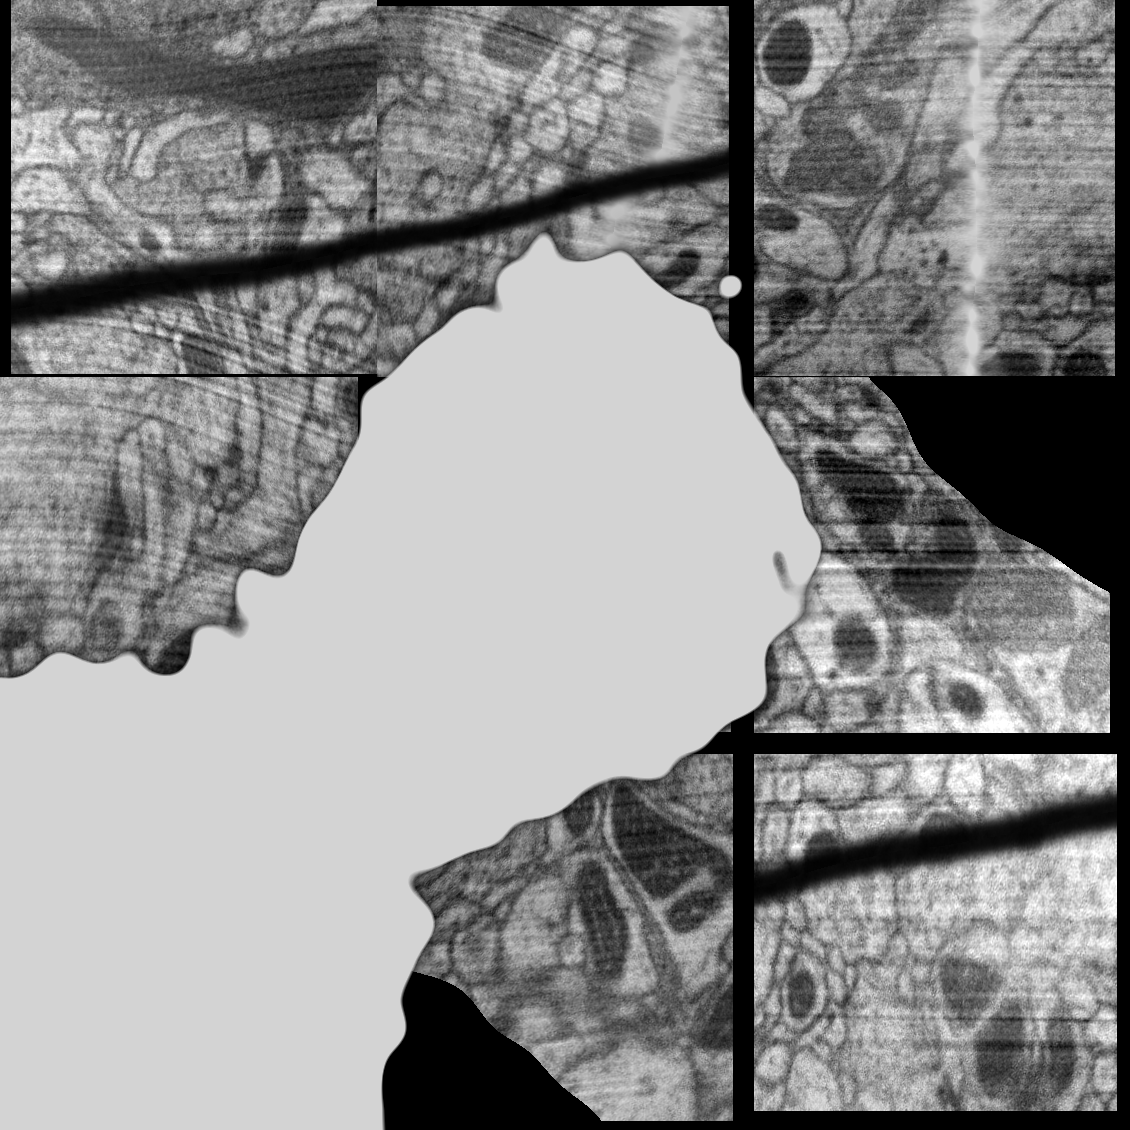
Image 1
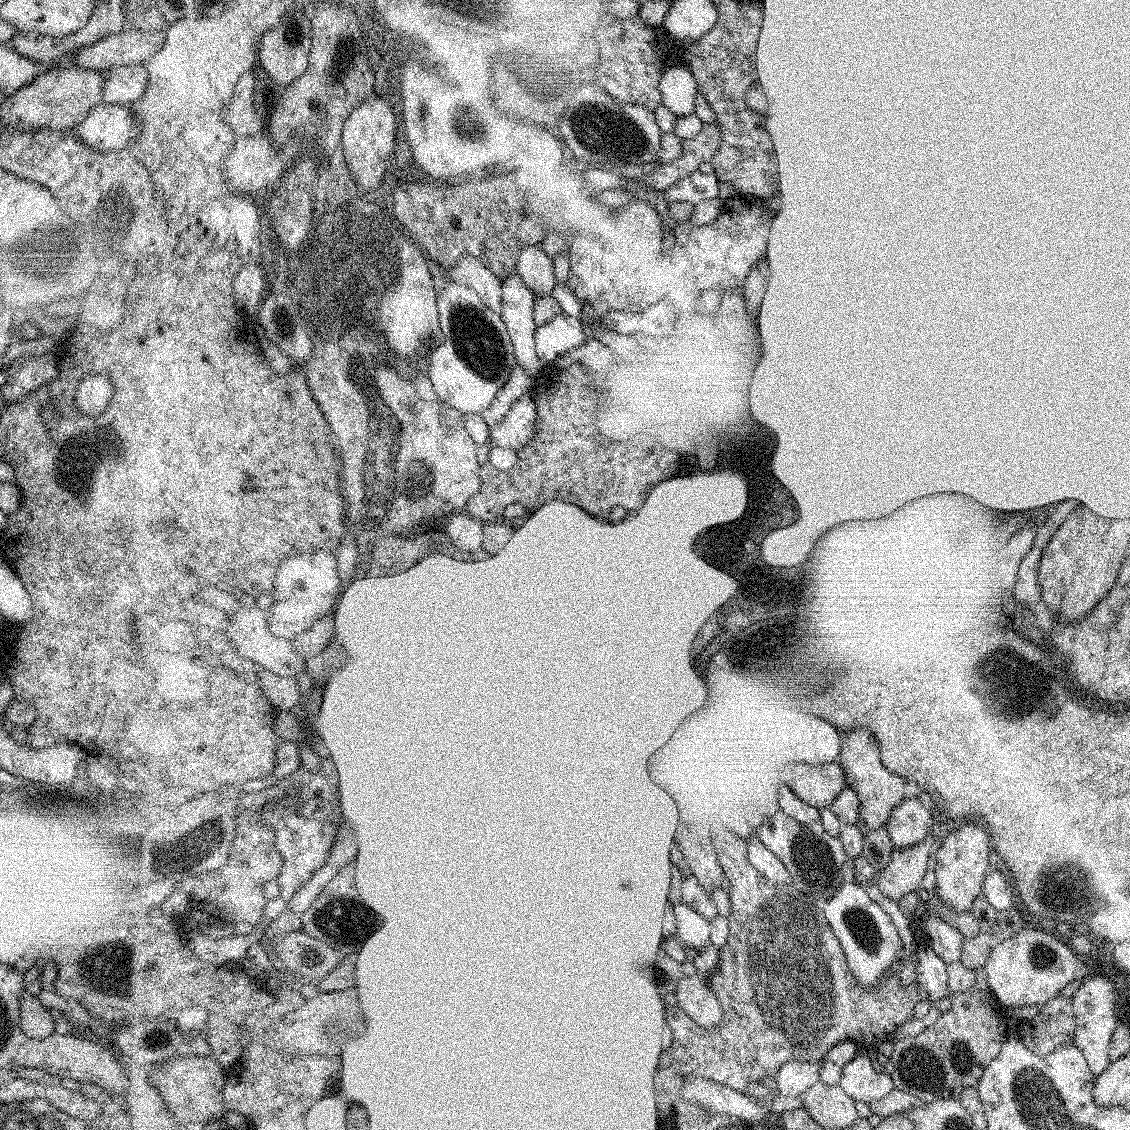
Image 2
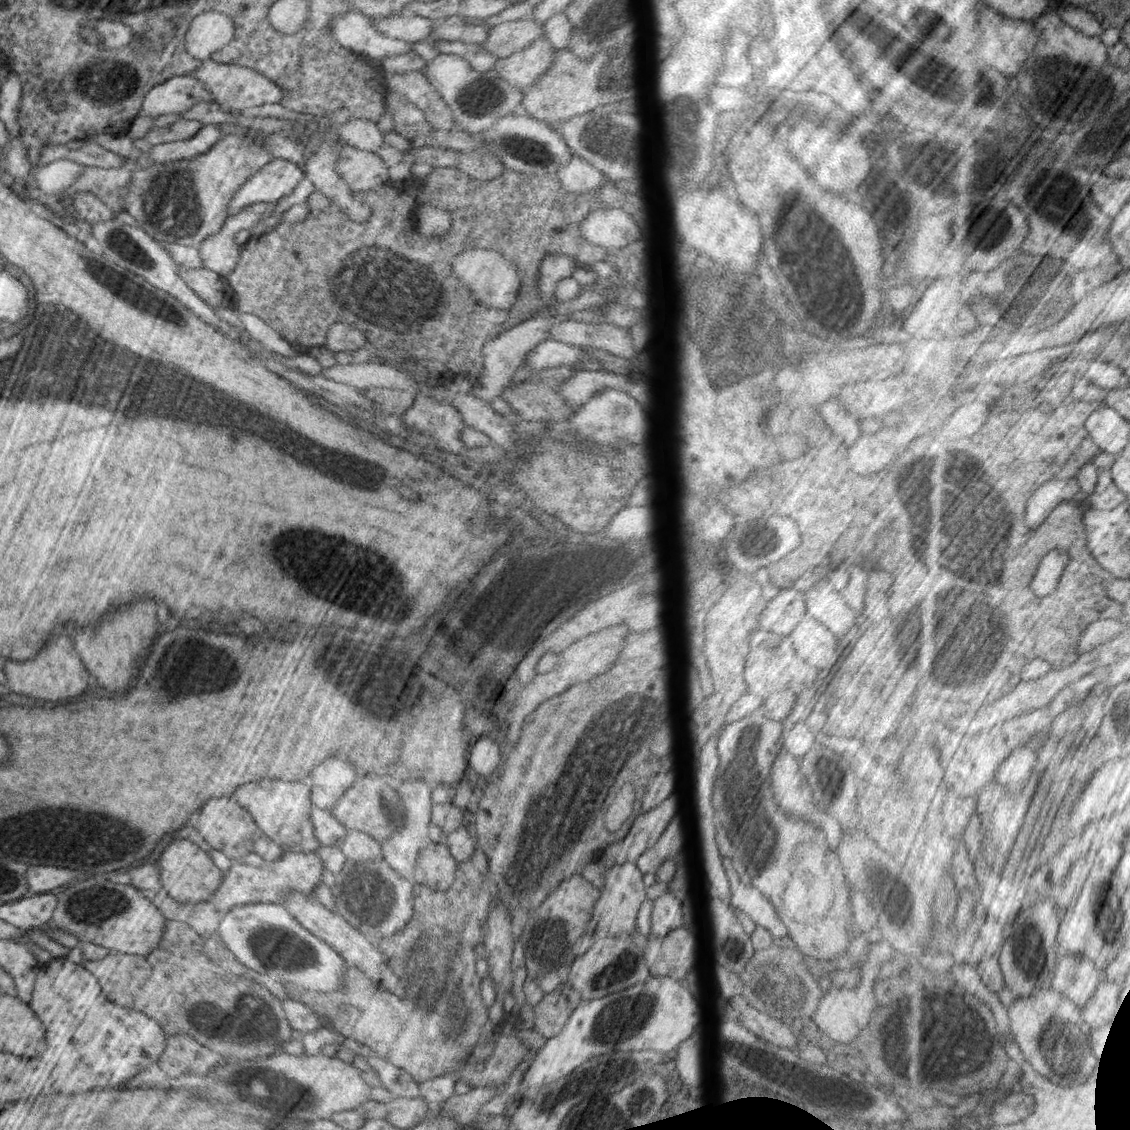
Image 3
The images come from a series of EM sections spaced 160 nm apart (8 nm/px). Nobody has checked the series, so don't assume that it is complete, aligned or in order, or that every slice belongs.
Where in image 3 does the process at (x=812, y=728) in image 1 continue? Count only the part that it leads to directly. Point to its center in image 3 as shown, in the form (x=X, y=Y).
(x=675, y=955)

